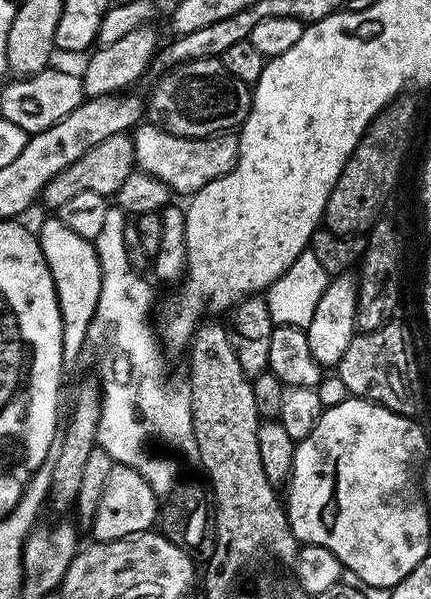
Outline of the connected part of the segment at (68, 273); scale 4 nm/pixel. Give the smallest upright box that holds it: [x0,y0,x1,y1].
[38,218,102,370]

